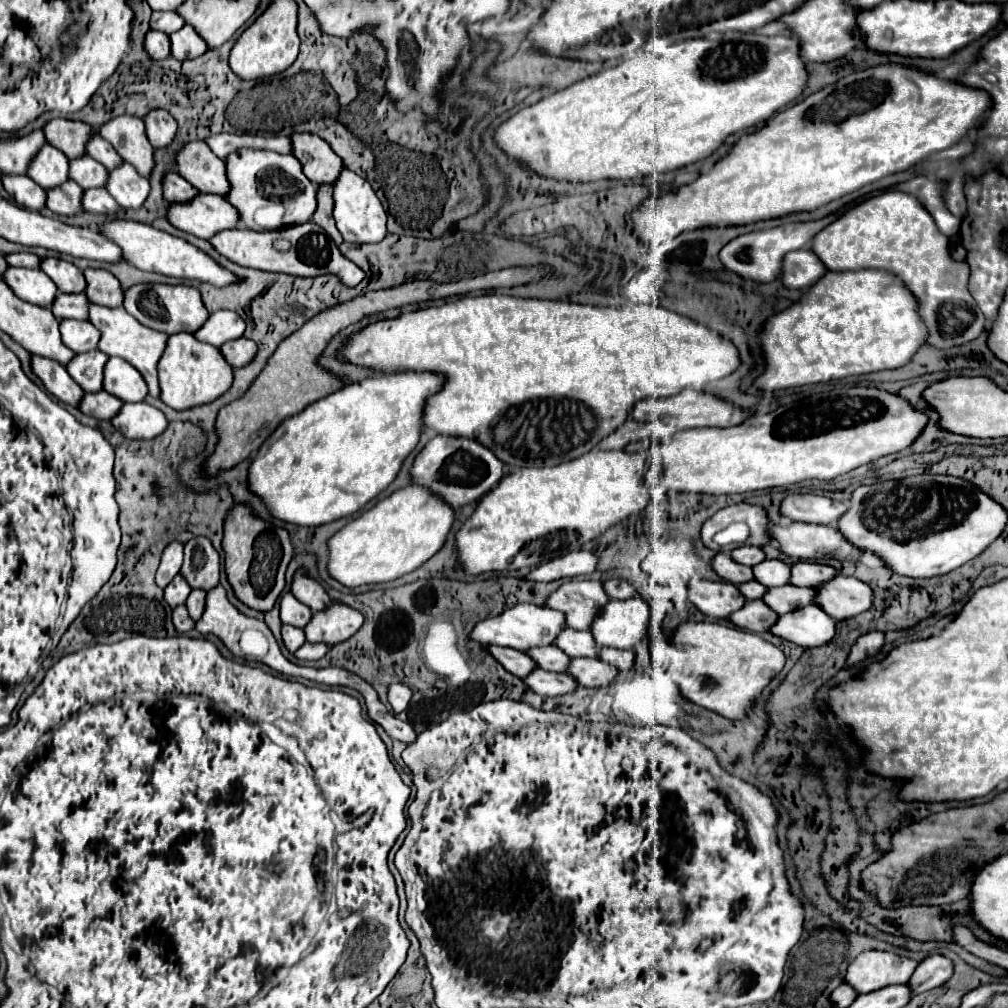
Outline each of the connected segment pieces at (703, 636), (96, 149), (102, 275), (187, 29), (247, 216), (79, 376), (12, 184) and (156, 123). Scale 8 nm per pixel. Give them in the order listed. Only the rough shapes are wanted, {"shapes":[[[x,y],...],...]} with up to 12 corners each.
{"shapes":[[[683,623],[673,679],[683,697],[745,719],[785,667],[771,641]],[[99,135],[87,143],[87,153],[107,169],[123,165],[117,151]],[[87,269],[85,293],[93,303],[123,307],[125,291],[105,269]],[[191,25],[169,35],[175,59],[195,59],[209,51]],[[241,149],[227,159],[231,193],[249,229],[281,203],[283,223],[311,221],[317,185],[293,155]],[[99,349],[75,355],[69,375],[87,393],[103,389],[107,355]],[[3,175],[19,205],[45,209],[45,189],[27,175]],[[163,109],[145,117],[149,143],[167,147],[177,135],[177,121]]]}

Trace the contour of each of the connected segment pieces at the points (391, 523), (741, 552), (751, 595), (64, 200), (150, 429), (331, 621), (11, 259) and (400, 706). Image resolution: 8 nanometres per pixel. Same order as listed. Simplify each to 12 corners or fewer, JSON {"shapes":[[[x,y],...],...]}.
{"shapes":[[[411,483],[329,539],[347,587],[393,581],[445,545],[457,509]],[[741,545],[733,559],[741,565],[755,567],[765,561],[765,553],[755,545]],[[759,581],[739,585],[747,599],[761,599],[769,589]],[[75,181],[47,191],[57,215],[83,213],[83,189]],[[125,403],[111,423],[127,439],[159,437],[169,421],[157,407]],[[333,601],[305,625],[309,643],[335,645],[357,633],[361,611]],[[11,253],[7,263],[11,267],[41,267],[41,257],[33,253]],[[389,687],[389,703],[395,713],[405,711],[411,695],[411,687]]]}

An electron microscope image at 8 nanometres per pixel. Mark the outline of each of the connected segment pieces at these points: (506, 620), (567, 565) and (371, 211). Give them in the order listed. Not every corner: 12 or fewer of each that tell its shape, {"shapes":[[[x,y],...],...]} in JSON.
{"shapes":[[[521,603],[477,623],[471,639],[527,651],[551,645],[565,613]],[[571,551],[535,567],[527,579],[555,581],[593,573],[599,557]],[[341,171],[333,217],[349,243],[377,243],[387,213],[369,181]]]}

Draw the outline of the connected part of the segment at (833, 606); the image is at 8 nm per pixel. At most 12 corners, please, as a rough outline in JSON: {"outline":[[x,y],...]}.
{"outline":[[845,575],[817,587],[817,605],[837,621],[873,605],[869,585]]}

